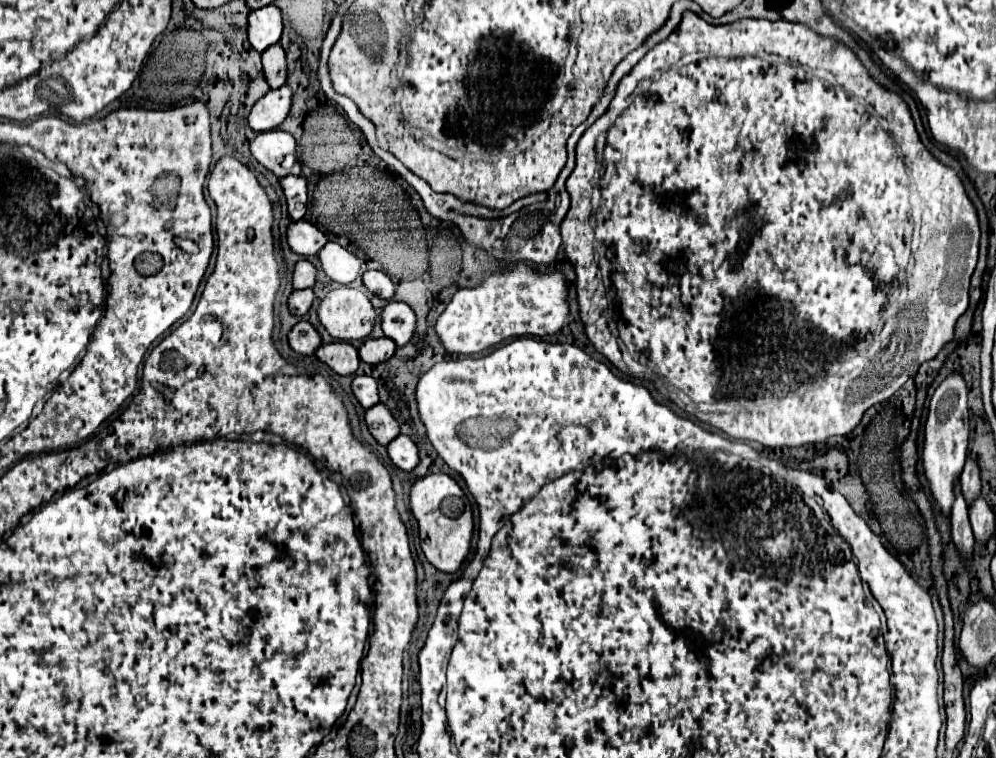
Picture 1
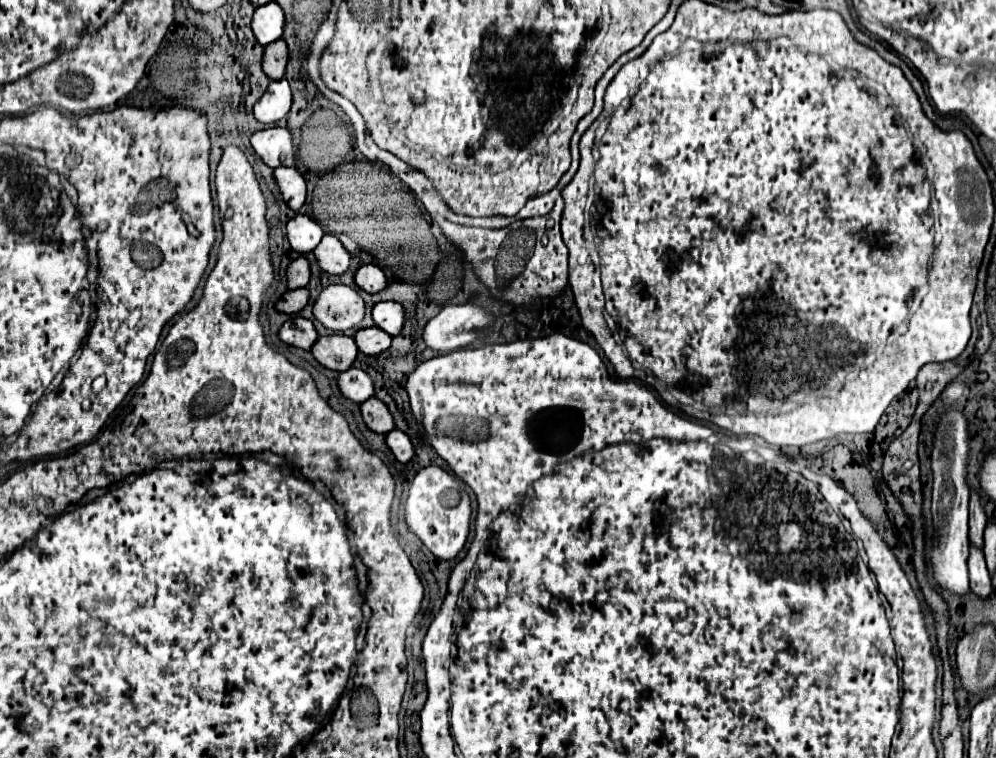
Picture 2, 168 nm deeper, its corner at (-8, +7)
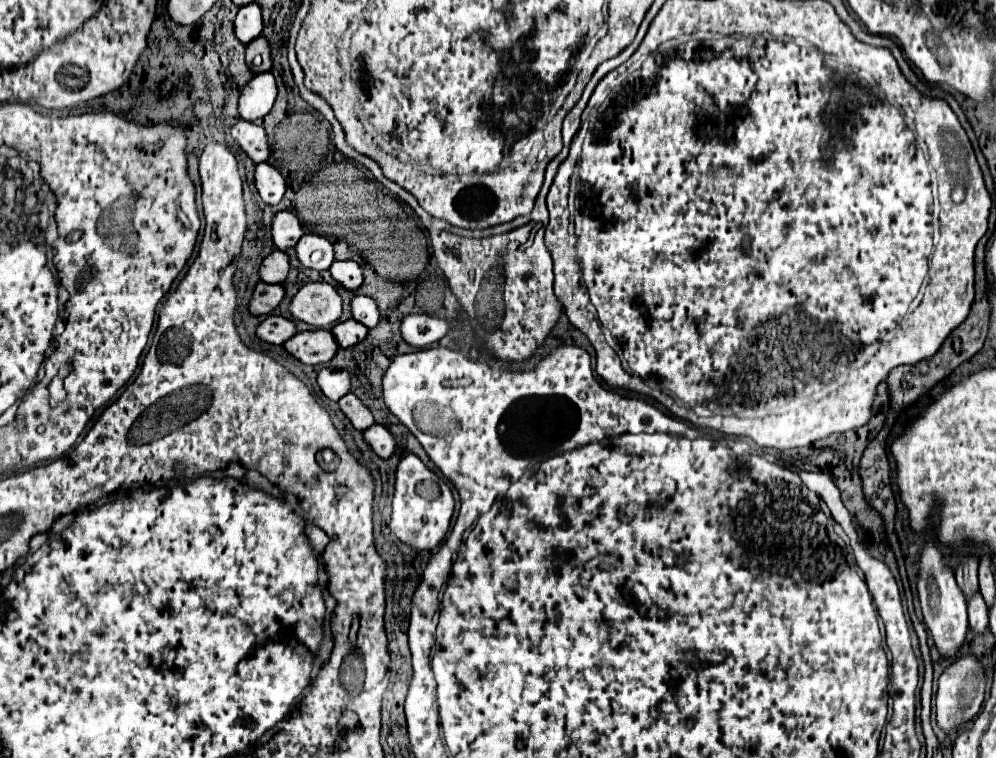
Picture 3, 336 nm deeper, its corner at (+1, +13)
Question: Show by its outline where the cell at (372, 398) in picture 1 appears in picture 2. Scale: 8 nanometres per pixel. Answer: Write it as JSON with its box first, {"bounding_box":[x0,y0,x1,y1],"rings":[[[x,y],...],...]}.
{"bounding_box":[338,368,374,404],"rings":[[[348,368],[348,370],[338,374],[338,390],[344,398],[358,402],[358,404],[364,402],[366,398],[374,396],[370,376],[364,370],[358,370],[358,368]]]}

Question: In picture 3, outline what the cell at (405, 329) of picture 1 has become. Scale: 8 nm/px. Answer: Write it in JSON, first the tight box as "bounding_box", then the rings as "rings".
{"bounding_box":[351,296,381,328],"rings":[[[355,296],[351,300],[351,310],[353,310],[353,318],[357,322],[365,324],[367,328],[375,328],[381,322],[377,302],[369,296]]]}

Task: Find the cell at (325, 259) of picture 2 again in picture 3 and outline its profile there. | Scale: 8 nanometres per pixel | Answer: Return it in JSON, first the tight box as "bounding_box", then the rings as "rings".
{"bounding_box":[295,234,335,270],"rings":[[[303,234],[301,240],[295,246],[297,258],[305,268],[315,268],[315,270],[329,270],[331,264],[335,262],[333,258],[333,244],[329,242],[327,236],[319,234]]]}

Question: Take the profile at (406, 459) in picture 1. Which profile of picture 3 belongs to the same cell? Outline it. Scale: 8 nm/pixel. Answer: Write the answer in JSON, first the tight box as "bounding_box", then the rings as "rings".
{"bounding_box":[363,424,397,458],"rings":[[[373,424],[371,428],[367,428],[363,436],[369,442],[369,446],[375,450],[375,454],[379,454],[381,458],[391,458],[397,450],[397,442],[393,434],[381,424]]]}

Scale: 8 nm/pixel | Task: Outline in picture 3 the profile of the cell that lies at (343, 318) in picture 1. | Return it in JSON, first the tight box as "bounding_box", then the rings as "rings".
{"bounding_box":[289,282,343,328],"rings":[[[309,282],[293,296],[289,310],[315,328],[331,328],[343,314],[343,298],[329,282]]]}

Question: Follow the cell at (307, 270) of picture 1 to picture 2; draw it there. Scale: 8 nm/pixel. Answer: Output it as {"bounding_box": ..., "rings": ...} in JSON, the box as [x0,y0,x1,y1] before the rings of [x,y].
{"bounding_box":[286,256,310,288],"rings":[[[298,256],[296,260],[292,260],[286,268],[286,280],[288,280],[288,288],[304,288],[310,280],[310,266],[308,260],[304,256]]]}

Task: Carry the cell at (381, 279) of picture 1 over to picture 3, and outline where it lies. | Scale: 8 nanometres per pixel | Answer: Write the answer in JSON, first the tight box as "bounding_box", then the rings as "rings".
{"bounding_box":[329,260,363,290],"rings":[[[353,260],[333,262],[329,272],[347,290],[357,290],[363,284],[363,268],[361,268],[361,264],[353,262]]]}

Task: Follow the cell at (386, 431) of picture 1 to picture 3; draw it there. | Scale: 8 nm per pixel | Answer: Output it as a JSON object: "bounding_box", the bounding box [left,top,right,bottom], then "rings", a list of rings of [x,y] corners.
{"bounding_box":[339,392,375,432],"rings":[[[353,392],[345,394],[345,396],[339,400],[339,406],[341,406],[341,410],[345,412],[345,416],[351,420],[351,424],[353,424],[357,430],[363,432],[365,428],[371,428],[371,426],[375,424],[371,410],[369,410]]]}

